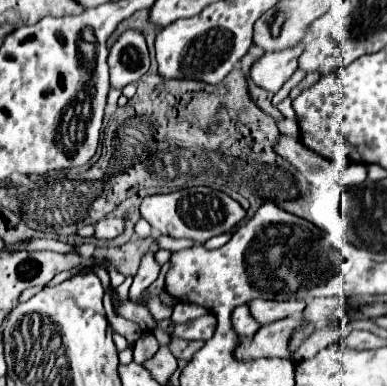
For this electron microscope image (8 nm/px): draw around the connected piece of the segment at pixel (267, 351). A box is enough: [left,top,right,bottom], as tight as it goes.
[233,317,303,361]

